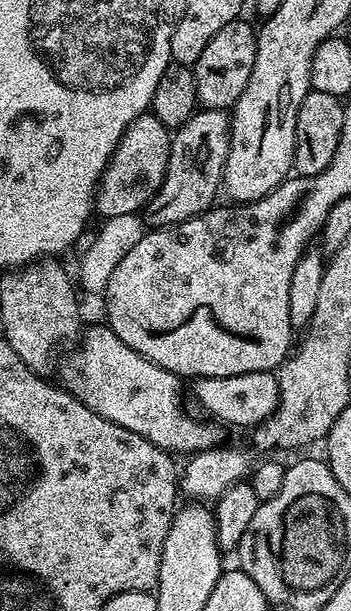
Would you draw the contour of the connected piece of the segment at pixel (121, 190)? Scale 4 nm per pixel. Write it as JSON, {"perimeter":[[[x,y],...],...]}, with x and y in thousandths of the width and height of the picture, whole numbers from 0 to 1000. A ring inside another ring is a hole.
{"perimeter":[[[416,182],[405,191],[385,195],[339,227],[322,257],[276,304],[271,342],[291,357],[339,352],[399,350],[427,326],[453,313],[470,291],[481,265],[481,232],[487,213],[453,201],[433,182]]]}

